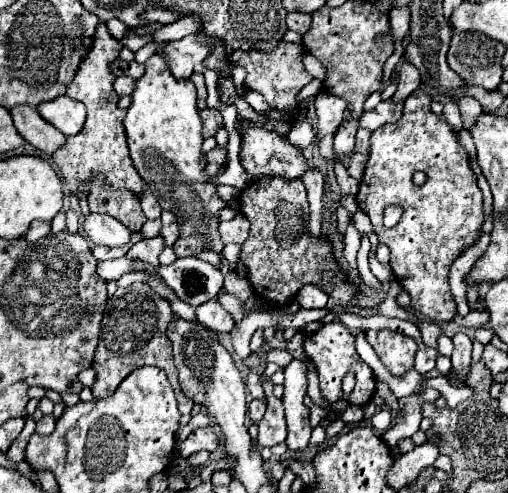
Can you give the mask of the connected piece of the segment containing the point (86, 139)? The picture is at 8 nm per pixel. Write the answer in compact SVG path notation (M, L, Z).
M98 21L94 37L92 37L92 47L84 55L74 79L66 87L66 95L82 101L88 111L80 133L66 137L66 143L60 149L56 149L52 155L52 161L62 173L66 187L74 193L78 193L78 183L84 183L88 189L88 179L92 177L92 173L102 173L112 187L134 189L136 195L142 191L142 185L144 185L144 181L136 177L136 169L132 169L132 159L128 155L128 145L126 145L126 135L122 125L124 111L118 109L116 105L118 95L112 89L112 83L116 77L112 77L112 71L108 69L108 65L114 59L118 59L120 49L122 49L122 43L108 33L108 27L104 21Z

